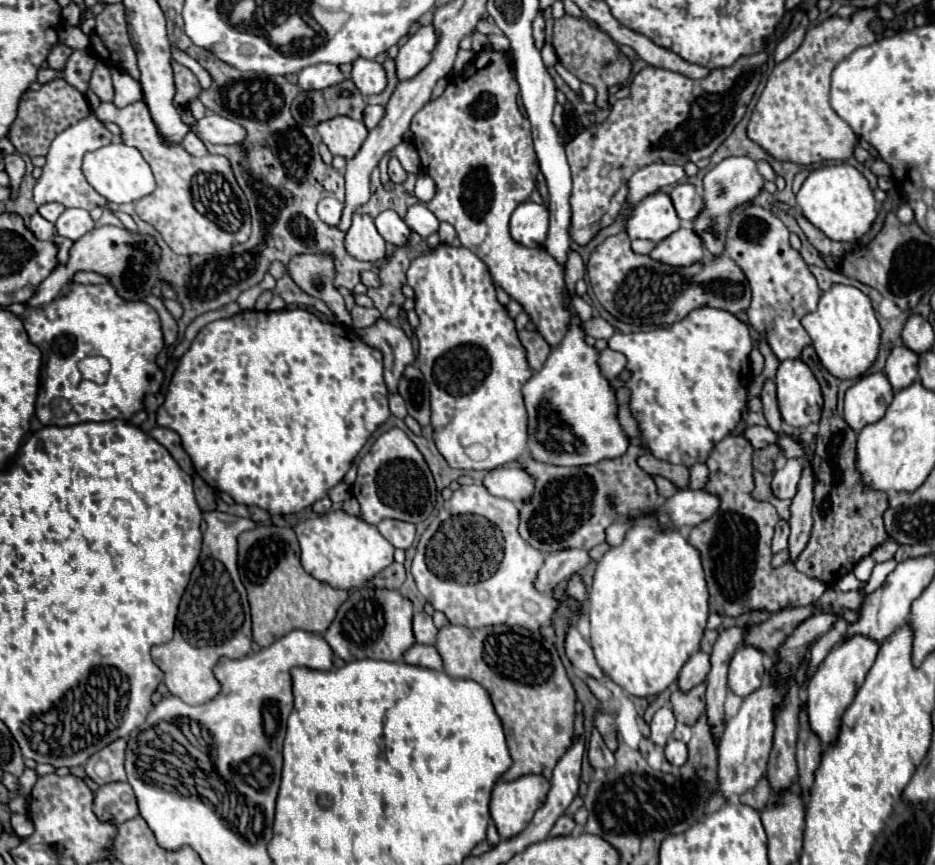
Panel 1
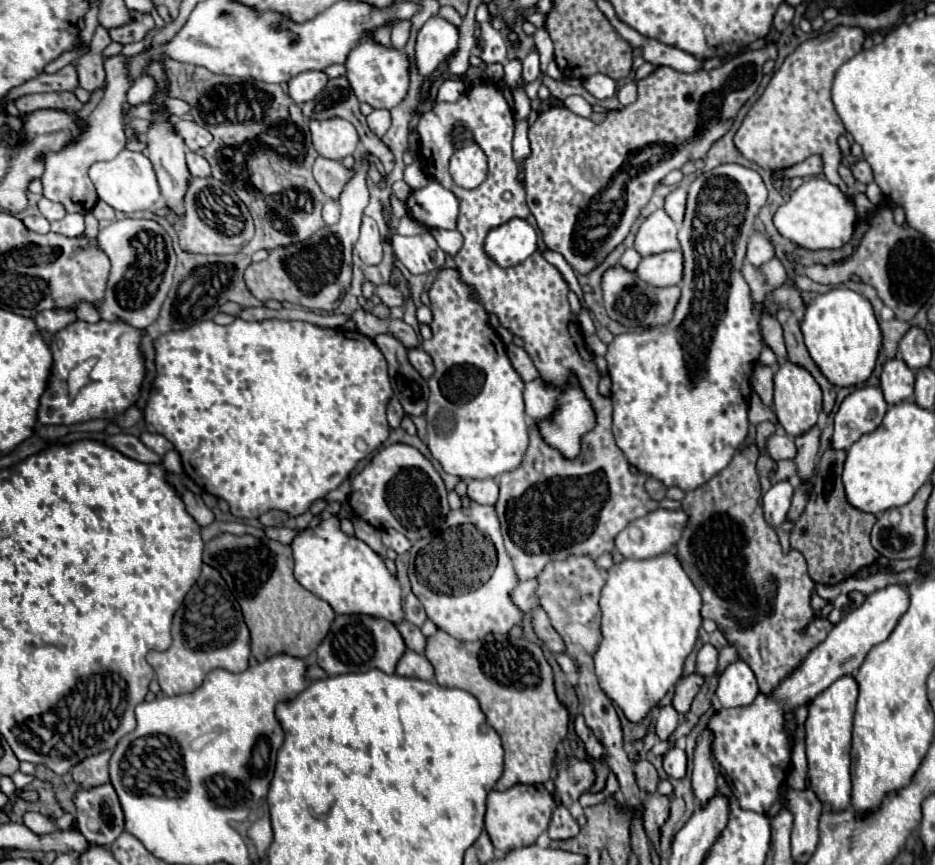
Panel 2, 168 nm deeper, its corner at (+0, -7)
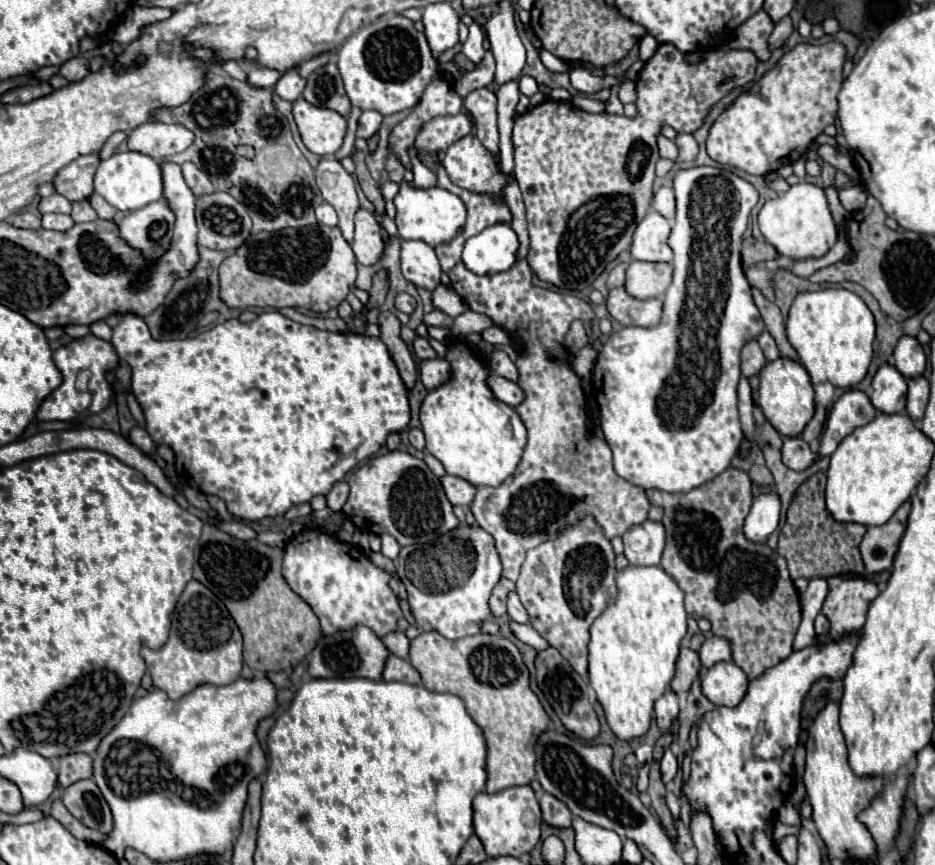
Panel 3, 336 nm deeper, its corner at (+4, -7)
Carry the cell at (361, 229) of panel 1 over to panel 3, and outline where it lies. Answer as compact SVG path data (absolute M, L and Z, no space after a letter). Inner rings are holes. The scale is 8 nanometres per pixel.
M359 209L355 215L355 241L353 241L353 253L361 265L375 265L385 251L385 243L381 237L381 225L377 219L365 211Z

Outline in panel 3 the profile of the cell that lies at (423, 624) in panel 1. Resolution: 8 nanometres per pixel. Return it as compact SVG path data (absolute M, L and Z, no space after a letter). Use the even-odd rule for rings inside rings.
M395 631L395 633L385 635L381 641L389 649L389 653L393 653L393 655L397 655L401 659L407 659L407 655L409 655L409 639L405 637L405 633Z

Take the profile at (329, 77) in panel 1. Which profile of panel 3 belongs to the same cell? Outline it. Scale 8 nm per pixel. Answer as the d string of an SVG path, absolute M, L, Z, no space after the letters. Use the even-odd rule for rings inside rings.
M287 71L275 83L275 93L285 101L297 101L305 89L305 79L297 71Z

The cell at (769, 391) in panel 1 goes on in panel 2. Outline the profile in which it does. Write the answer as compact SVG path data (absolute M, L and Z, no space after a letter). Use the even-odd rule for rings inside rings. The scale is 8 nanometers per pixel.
M755 365L753 375L751 375L751 385L755 393L761 397L761 401L771 407L773 405L773 371L771 367L761 367Z

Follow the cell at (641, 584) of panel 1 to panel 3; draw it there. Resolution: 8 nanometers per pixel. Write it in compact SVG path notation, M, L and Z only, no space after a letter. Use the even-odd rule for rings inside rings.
M625 567L617 573L617 599L609 601L609 607L593 621L589 629L589 685L593 687L597 701L605 711L607 725L619 739L635 739L647 733L653 703L667 691L675 661L681 649L681 639L687 633L687 613L683 609L685 593L661 567Z

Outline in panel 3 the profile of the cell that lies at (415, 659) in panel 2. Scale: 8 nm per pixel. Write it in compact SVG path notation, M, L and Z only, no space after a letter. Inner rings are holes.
M389 655L385 669L383 669L383 679L385 681L403 681L403 683L413 683L419 685L421 683L421 675L413 669L413 665L407 659Z

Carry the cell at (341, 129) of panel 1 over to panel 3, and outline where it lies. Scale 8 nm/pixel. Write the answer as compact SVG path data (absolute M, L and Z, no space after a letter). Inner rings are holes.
M303 97L293 103L293 117L305 147L317 155L333 155L345 137L347 121L337 111L315 107Z

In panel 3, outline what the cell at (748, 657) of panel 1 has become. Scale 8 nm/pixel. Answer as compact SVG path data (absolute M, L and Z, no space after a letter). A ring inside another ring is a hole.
M733 661L715 663L701 679L701 691L715 705L735 707L747 691L747 675Z

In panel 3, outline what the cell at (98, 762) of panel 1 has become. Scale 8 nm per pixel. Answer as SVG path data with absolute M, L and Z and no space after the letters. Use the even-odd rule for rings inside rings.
M71 753L59 757L59 777L57 785L59 787L69 787L75 781L81 779L91 779L93 777L93 767L91 767L91 757L85 753Z

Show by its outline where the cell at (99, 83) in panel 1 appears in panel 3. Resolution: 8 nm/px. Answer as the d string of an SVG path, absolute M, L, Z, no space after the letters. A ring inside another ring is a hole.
M73 57L59 67L59 75L67 81L81 81L89 73L89 61L85 57Z

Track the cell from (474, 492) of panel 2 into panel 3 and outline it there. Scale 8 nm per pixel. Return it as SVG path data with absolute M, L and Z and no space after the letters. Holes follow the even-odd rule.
M443 475L441 485L443 485L445 495L451 501L451 505L463 505L463 507L473 501L473 495L477 491L469 481L453 477L453 475Z

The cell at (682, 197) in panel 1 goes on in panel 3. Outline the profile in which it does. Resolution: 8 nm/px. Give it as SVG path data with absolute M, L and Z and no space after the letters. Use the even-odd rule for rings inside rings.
M661 187L655 193L655 197L653 197L653 209L659 211L669 221L675 219L675 199L673 199L673 189L671 187Z

